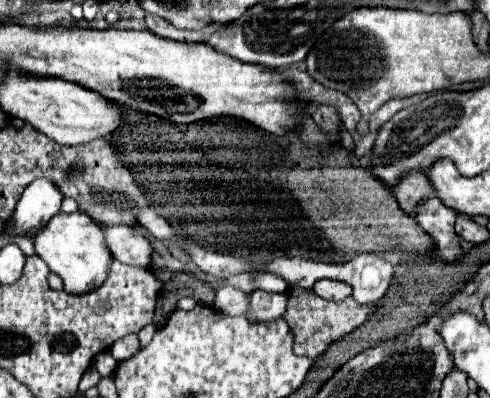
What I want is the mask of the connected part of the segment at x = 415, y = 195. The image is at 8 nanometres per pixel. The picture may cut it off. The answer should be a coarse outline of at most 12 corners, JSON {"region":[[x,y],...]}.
{"region":[[423,172],[401,178],[391,192],[411,216],[421,200],[435,196]]}

